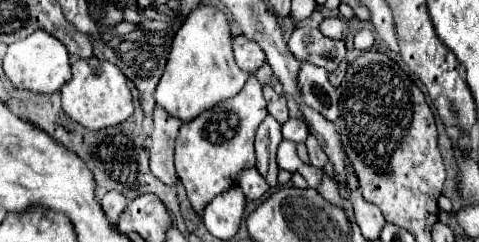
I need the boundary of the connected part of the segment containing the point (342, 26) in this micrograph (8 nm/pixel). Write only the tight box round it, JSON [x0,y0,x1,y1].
[320,17,348,39]

